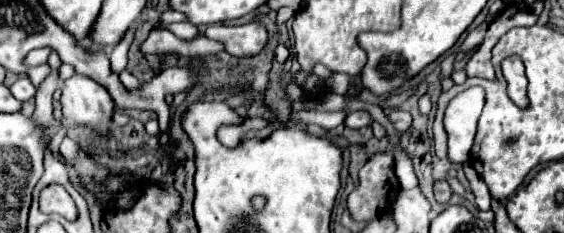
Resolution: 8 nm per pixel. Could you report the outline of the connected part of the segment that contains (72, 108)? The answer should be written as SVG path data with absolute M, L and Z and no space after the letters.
M74 74L64 82L60 102L64 120L76 122L78 126L92 126L102 138L110 134L114 102L110 94L106 94L106 88L98 86L94 80Z

